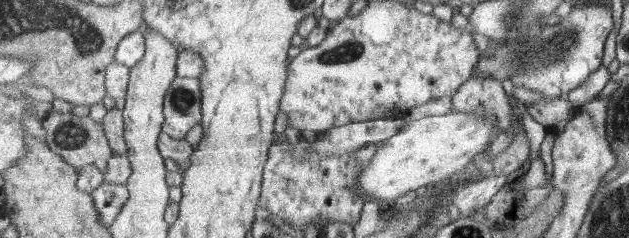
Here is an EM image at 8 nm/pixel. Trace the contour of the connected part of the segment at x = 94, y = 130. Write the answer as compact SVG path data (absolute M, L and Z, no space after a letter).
M54 106L45 115L42 120L42 126L46 130L47 143L52 148L52 151L61 155L64 160L76 167L77 170L96 163L98 159L105 159L108 162L115 155L112 146L109 145L106 133L100 126L95 125L92 117L76 117L71 112L57 113Z

